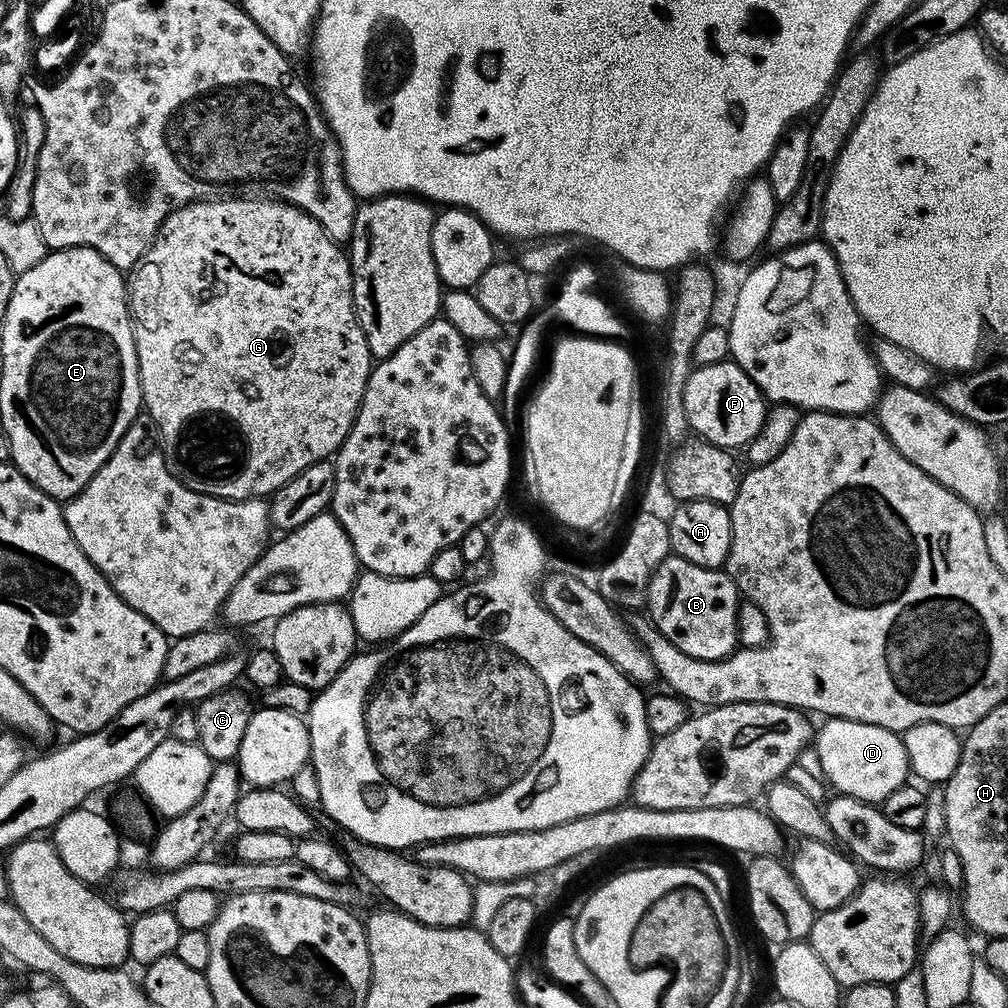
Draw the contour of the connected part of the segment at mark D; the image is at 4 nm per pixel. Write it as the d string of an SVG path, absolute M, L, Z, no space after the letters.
M837 716L825 719L824 725L817 727L814 732L814 750L818 758L822 758L822 770L824 780L839 795L849 796L855 800L860 800L863 804L883 805L894 790L898 790L904 784L909 783L910 769L903 739L897 733L886 730L882 726L874 726L866 722L854 722L853 720L843 720Z

